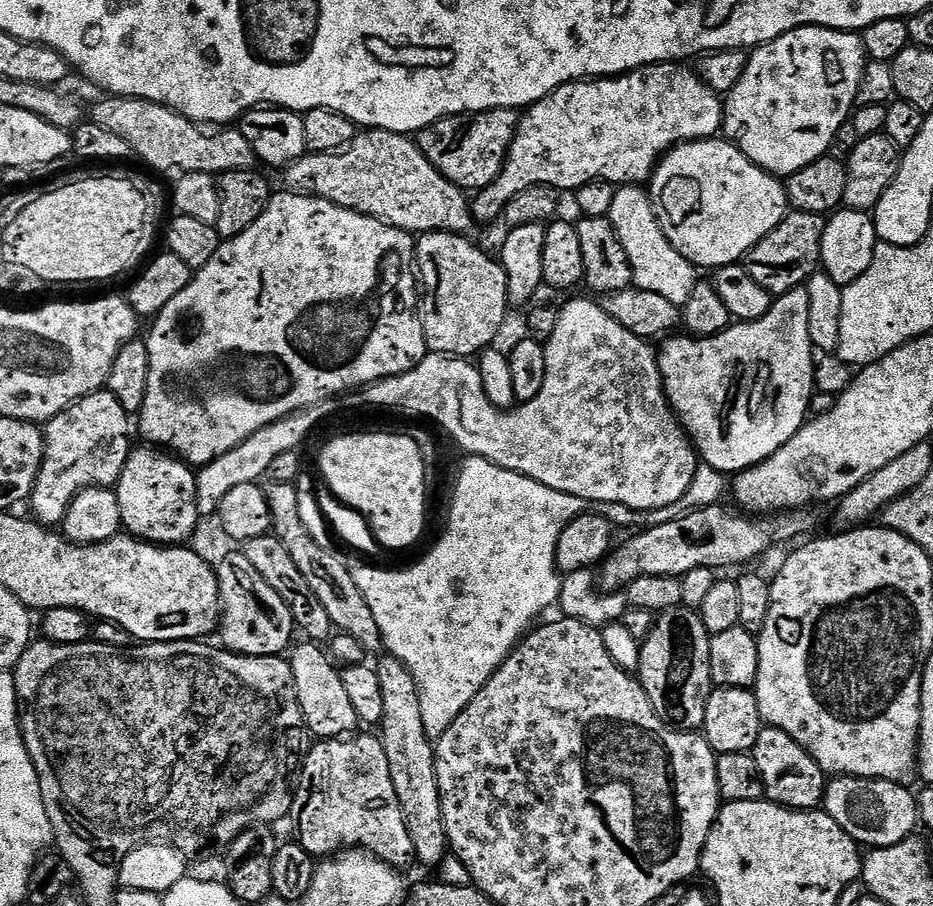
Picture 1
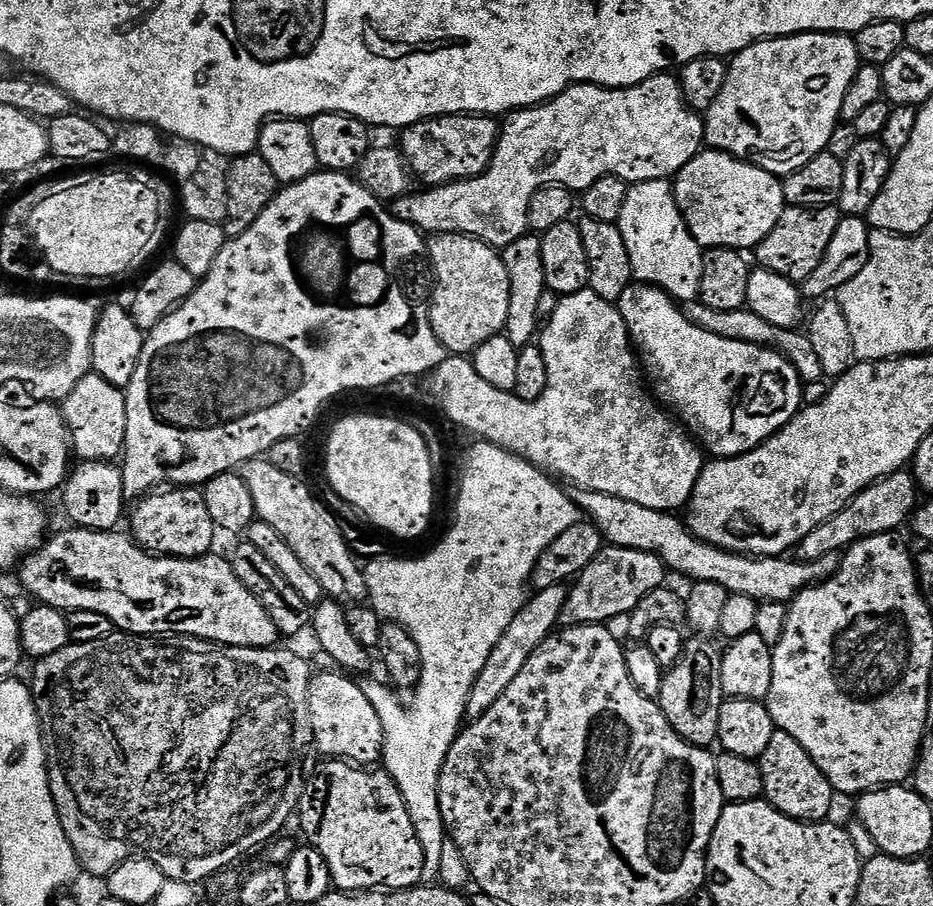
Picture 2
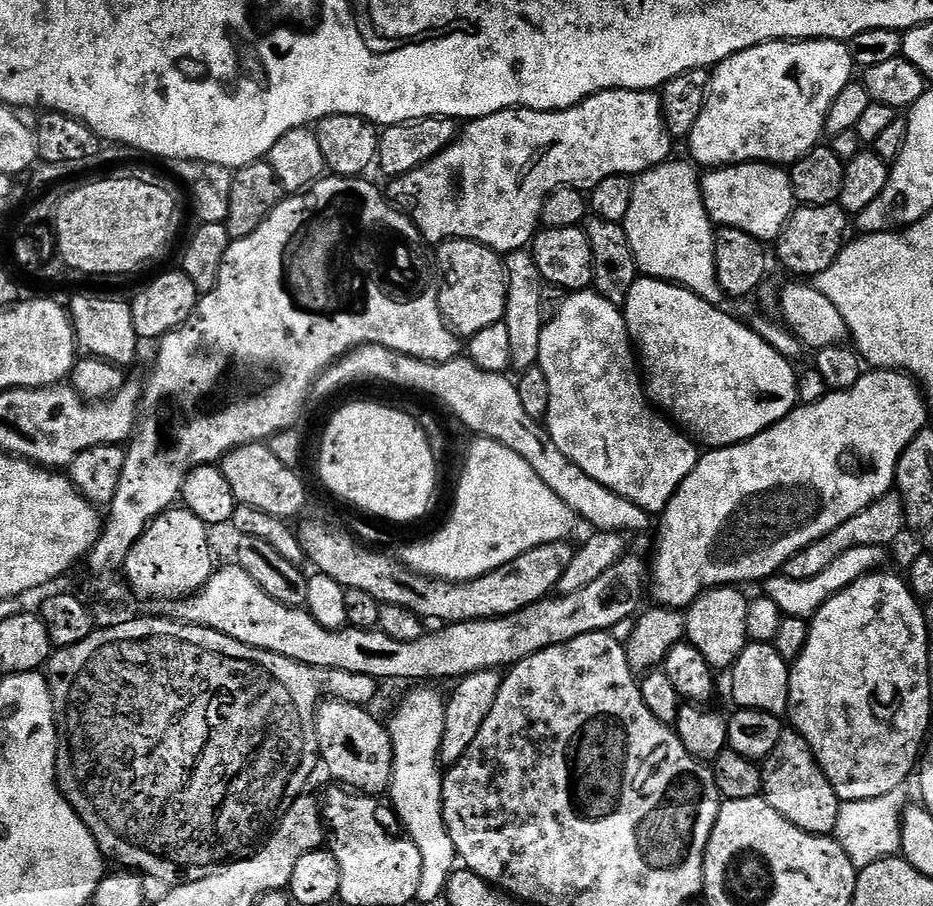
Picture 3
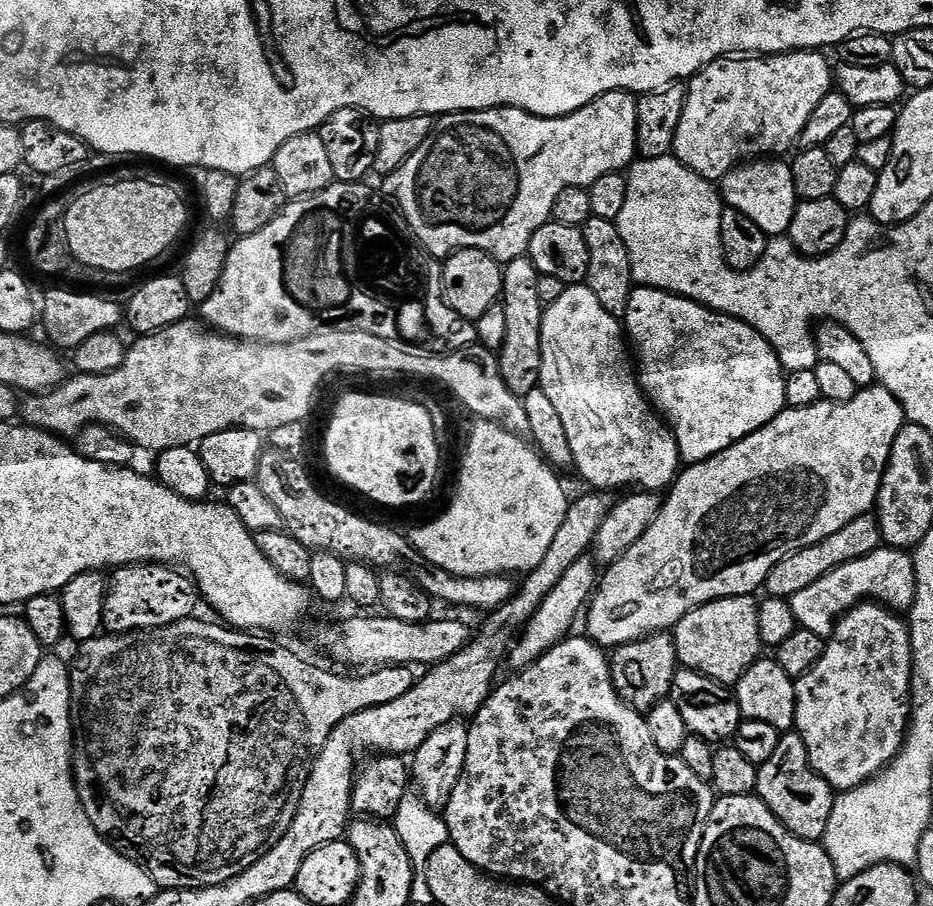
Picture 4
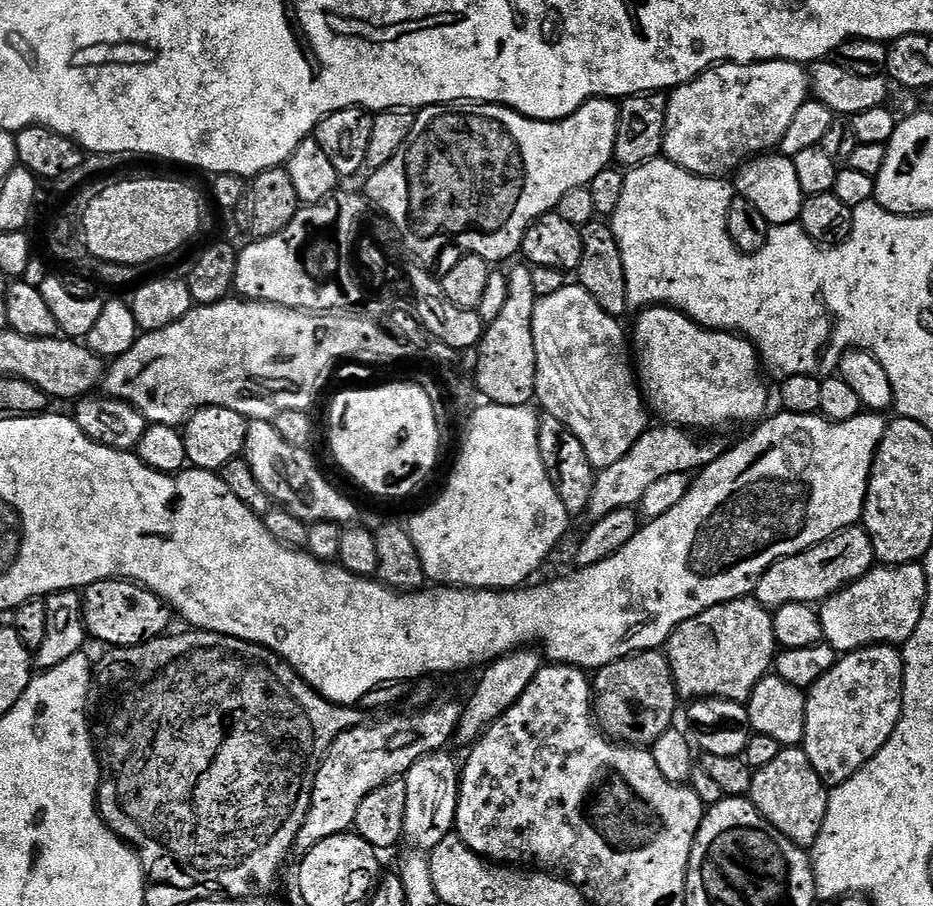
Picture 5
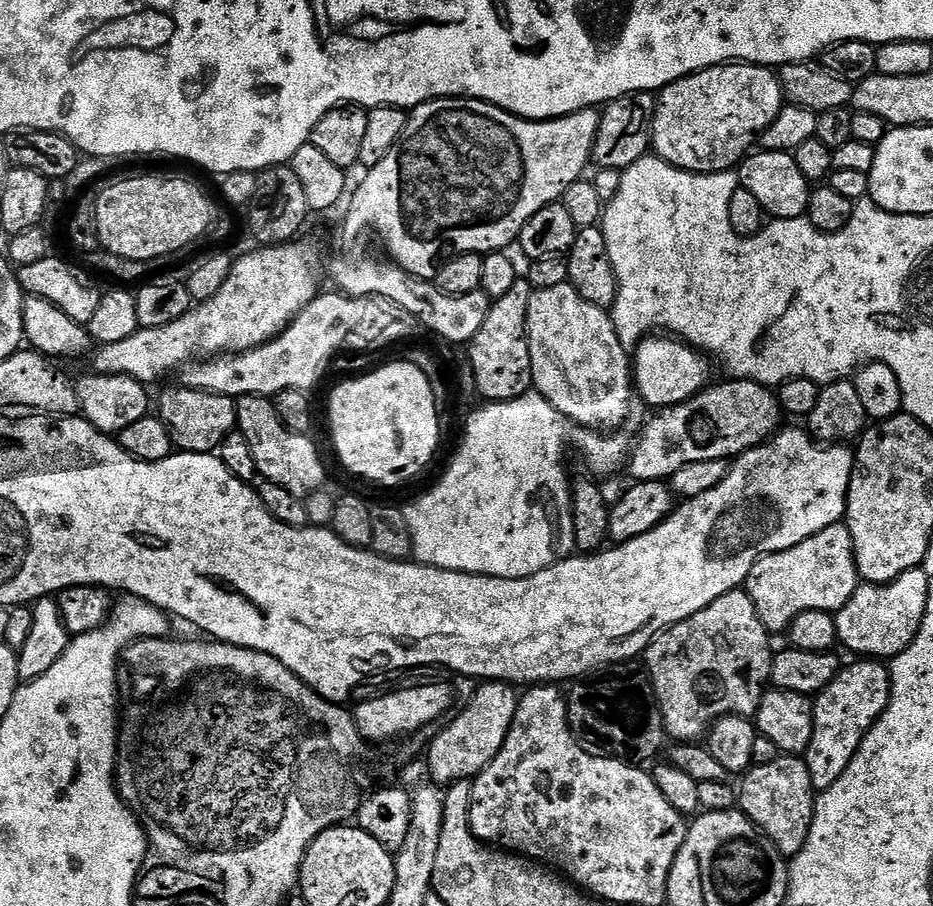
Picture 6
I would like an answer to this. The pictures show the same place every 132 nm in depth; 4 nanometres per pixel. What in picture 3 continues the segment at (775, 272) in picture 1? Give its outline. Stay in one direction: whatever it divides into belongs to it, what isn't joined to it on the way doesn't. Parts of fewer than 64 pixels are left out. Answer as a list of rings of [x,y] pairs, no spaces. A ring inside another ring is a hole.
[[[832,203],[826,205],[814,205],[812,207],[800,206],[792,213],[792,217],[784,223],[784,229],[780,231],[779,236],[774,241],[776,247],[776,256],[780,259],[780,264],[788,272],[793,272],[793,277],[796,278],[816,278],[820,273],[825,272],[836,260],[836,256],[840,253],[840,249],[846,243],[846,235],[844,231],[847,230],[850,220],[839,203]]]

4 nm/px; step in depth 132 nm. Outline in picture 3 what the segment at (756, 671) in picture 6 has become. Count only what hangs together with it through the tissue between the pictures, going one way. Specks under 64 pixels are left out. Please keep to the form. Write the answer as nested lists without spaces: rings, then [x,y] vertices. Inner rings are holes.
[[[739,587],[709,588],[700,593],[686,609],[686,640],[702,654],[704,661],[714,670],[727,669],[736,660],[748,640],[745,618],[749,601]]]

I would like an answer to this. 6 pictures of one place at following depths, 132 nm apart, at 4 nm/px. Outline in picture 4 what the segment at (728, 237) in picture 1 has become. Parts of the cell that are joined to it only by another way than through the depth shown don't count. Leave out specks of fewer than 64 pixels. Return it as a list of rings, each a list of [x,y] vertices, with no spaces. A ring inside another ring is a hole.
[[[760,158],[732,169],[722,181],[722,200],[734,210],[742,210],[770,238],[783,236],[792,225],[798,197],[792,177],[792,165],[780,158]]]

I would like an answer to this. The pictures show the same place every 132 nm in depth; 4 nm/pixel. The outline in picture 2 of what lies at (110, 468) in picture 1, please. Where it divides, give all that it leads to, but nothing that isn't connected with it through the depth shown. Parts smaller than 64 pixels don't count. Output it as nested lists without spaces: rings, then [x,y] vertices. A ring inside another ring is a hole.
[[[89,374],[70,390],[70,394],[62,401],[64,421],[68,423],[68,435],[75,455],[81,461],[86,460],[107,460],[115,461],[123,453],[124,439],[126,438],[126,395],[121,389],[116,388],[106,378],[95,374]]]

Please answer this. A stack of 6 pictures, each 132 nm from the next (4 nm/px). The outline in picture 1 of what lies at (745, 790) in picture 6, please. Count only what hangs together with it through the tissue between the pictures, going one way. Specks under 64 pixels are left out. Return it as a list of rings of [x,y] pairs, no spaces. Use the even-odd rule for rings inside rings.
[[[761,727],[758,742],[750,753],[758,762],[758,770],[762,774],[764,795],[774,804],[784,808],[816,810],[821,807],[826,787],[826,774],[814,762],[814,758],[790,734],[781,728]]]

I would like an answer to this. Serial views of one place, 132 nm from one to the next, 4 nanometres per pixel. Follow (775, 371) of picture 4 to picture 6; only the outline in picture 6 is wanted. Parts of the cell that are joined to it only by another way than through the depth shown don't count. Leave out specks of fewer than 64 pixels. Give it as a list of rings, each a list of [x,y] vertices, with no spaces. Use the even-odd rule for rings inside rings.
[[[649,334],[635,345],[630,376],[634,381],[635,391],[636,388],[640,391],[641,398],[652,410],[672,408],[709,387],[707,363],[709,364],[709,361],[697,349],[685,344],[681,339],[668,334]]]

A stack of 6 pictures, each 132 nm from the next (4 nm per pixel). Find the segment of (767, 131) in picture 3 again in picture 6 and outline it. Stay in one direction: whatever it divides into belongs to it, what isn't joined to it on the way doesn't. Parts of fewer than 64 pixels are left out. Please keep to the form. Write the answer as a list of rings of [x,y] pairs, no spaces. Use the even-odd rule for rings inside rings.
[[[739,62],[704,68],[700,72],[684,76],[681,80],[675,80],[660,89],[655,100],[656,113],[652,116],[652,124],[650,120],[651,151],[672,167],[681,168],[686,174],[727,172],[735,169],[749,155],[753,147],[751,144],[772,125],[774,118],[786,104],[780,77],[771,67]]]

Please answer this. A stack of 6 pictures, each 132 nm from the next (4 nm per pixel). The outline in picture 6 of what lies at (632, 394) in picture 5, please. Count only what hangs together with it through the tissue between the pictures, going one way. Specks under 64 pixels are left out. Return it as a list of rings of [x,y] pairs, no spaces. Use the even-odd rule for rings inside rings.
[[[562,283],[558,286],[550,286],[533,291],[530,302],[528,303],[528,313],[526,314],[526,330],[528,331],[528,349],[530,350],[530,366],[532,367],[532,384],[535,391],[546,398],[546,402],[550,402],[550,406],[554,406],[554,410],[558,410],[567,420],[571,420],[573,424],[580,425],[581,428],[589,430],[616,430],[620,423],[628,416],[628,388],[630,392],[630,356],[626,353],[625,345],[621,344],[616,327],[612,325],[612,317],[605,309],[594,306],[590,302],[586,302],[586,298],[582,298],[578,294],[578,290],[573,284]]]

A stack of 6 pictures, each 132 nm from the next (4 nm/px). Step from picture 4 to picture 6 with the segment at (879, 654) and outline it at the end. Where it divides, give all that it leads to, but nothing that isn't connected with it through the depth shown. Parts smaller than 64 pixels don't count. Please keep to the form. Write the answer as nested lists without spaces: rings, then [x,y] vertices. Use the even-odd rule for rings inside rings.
[[[864,658],[859,662],[861,664],[852,664],[849,668],[841,667],[835,678],[815,697],[812,706],[812,737],[806,753],[806,763],[813,789],[823,790],[834,786],[834,782],[838,782],[838,778],[844,773],[846,766],[850,766],[862,738],[876,725],[877,718],[884,713],[888,698],[892,696],[889,669],[885,665],[883,668],[880,665],[883,663],[872,658]]]

